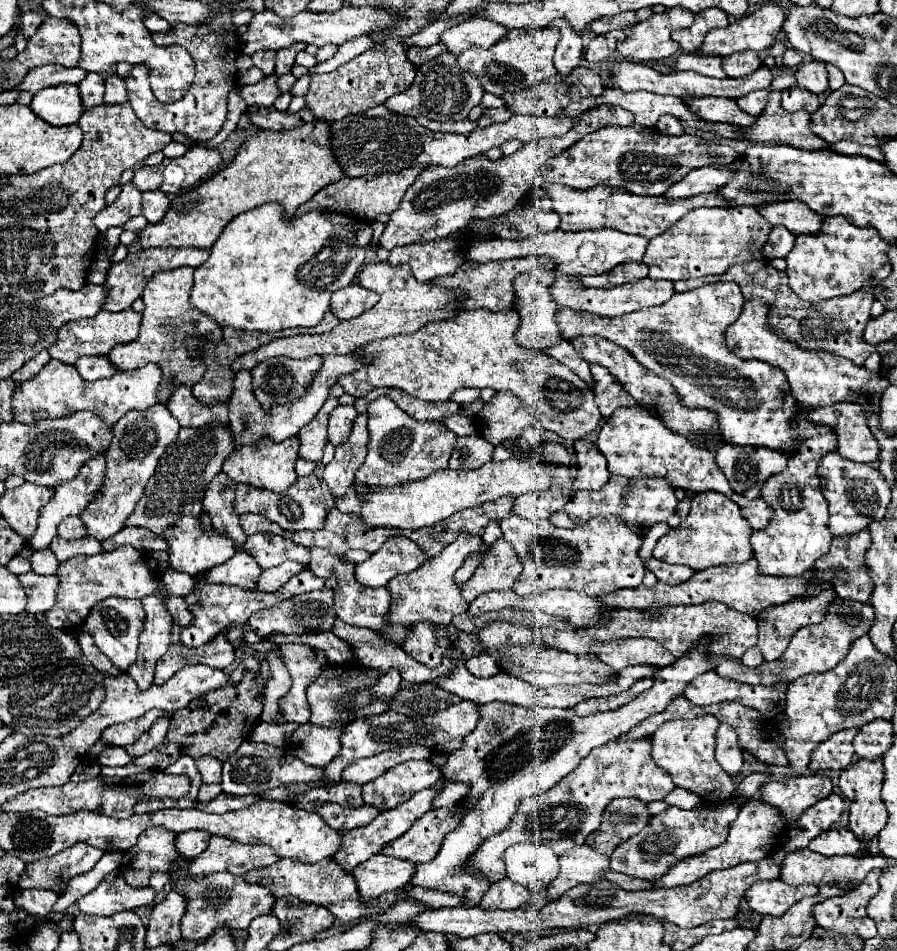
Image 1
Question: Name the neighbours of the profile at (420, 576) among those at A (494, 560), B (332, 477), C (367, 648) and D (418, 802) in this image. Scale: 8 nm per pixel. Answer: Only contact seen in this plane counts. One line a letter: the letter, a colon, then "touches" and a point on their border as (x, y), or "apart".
A: touches (462, 596)
B: apart
C: touches (388, 639)
D: apart

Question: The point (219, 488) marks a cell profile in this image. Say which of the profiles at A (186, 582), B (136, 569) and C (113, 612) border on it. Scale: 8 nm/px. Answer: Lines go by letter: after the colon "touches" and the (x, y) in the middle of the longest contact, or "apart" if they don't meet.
A: apart
B: apart
C: apart

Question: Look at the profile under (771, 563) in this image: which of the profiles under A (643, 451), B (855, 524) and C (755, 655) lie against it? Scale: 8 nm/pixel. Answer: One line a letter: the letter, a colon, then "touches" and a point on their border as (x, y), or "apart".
A: touches (764, 527)
B: touches (828, 526)
C: apart

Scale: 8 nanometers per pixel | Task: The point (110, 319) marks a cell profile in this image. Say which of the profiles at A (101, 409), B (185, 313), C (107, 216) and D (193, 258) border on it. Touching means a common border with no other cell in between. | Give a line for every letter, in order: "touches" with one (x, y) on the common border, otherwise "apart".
A: touches (62, 361)
B: touches (129, 342)
C: apart
D: touches (116, 311)

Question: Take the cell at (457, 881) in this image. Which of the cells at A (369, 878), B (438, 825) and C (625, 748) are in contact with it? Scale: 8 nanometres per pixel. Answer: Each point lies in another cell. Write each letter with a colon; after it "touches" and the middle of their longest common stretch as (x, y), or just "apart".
A: touches (414, 873)
B: touches (444, 838)
C: touches (525, 798)

